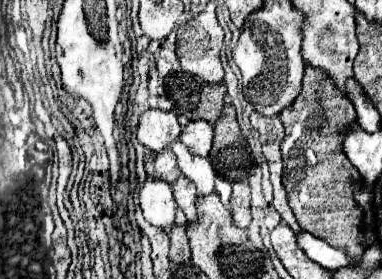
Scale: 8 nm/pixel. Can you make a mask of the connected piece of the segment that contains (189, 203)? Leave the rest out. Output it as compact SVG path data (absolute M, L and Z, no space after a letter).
M179 176L171 186L173 186L173 196L175 196L177 206L185 212L189 222L195 222L197 220L197 212L195 212L197 190L193 188L193 182L189 182L187 176Z

